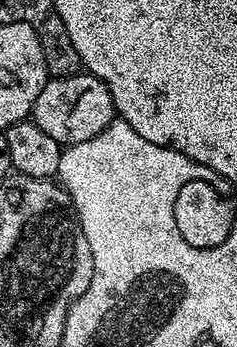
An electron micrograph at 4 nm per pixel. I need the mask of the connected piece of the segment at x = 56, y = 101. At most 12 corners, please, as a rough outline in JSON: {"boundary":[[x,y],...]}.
{"boundary":[[89,73],[47,78],[32,122],[63,145],[96,137],[115,118]]}

